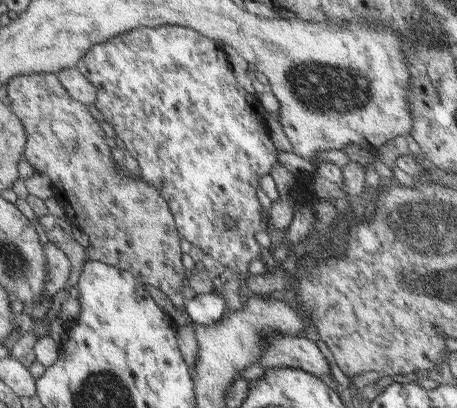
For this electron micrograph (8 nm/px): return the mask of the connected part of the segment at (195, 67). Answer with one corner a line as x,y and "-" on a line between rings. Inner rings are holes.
159,25
153,28
139,27
117,35
115,38
107,39
105,43
91,47
90,51
87,51
86,55
79,59
75,68
96,88
94,106
101,112
102,119
113,128
115,136
125,144
125,152
137,162
140,178
146,181
148,185
158,188
161,196
165,198
170,211
174,213
175,224
180,238
185,239
190,246
195,246
195,248
202,250
206,259
211,262
215,260
220,262
228,275
247,275
249,264
255,258
259,258
259,252
261,252
257,242
253,240
255,232
269,234
269,222
268,226
263,224
264,218
261,218
261,210
259,210
261,206
259,206
259,200
255,196
255,190
257,190
259,179
262,176
270,176
270,170
277,162
277,150
269,139
264,118
261,118
263,112
257,112
257,106
255,106
255,116
253,116
254,97
249,96
245,90
237,92
237,82
235,82
231,70
227,68
227,60
225,60
223,50
219,50
202,33
196,33
187,27
180,27
179,25

